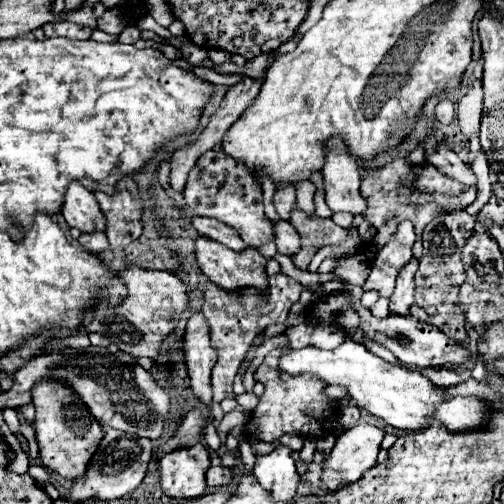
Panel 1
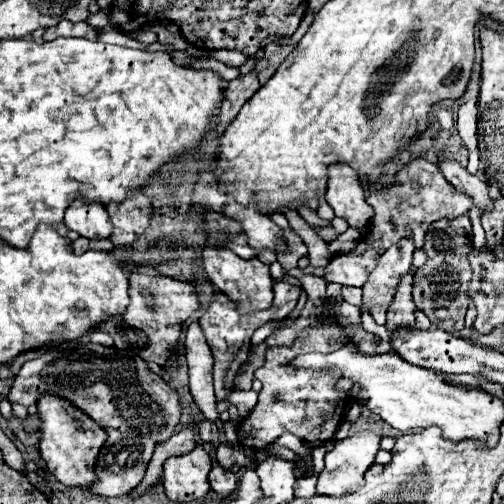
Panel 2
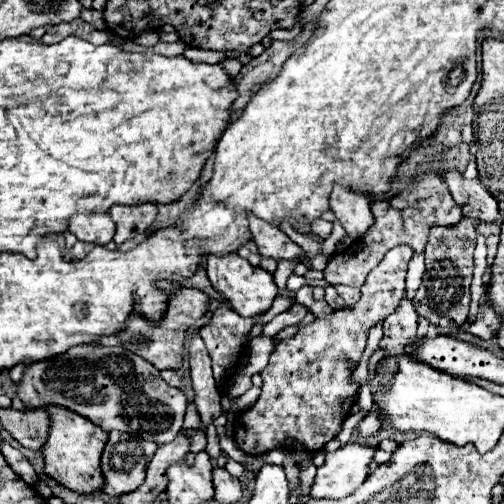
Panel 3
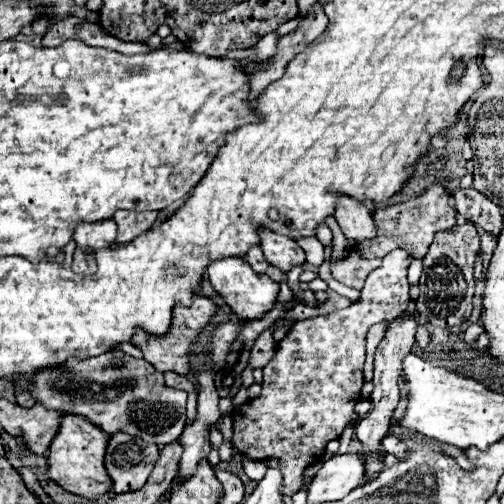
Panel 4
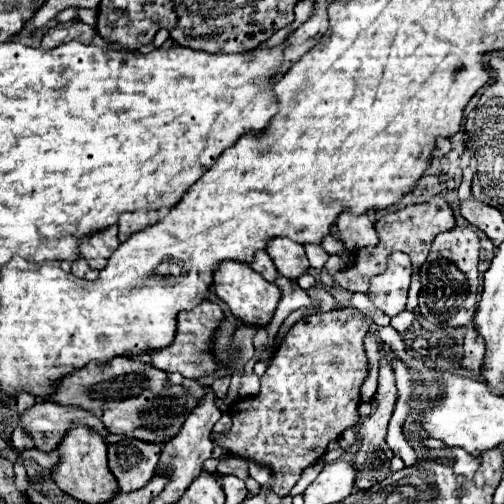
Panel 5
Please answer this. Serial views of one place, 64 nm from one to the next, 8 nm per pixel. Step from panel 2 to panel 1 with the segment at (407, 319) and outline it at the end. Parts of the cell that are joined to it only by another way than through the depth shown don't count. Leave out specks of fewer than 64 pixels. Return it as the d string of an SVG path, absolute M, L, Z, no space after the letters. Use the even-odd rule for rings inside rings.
M412 258L398 274L394 294L390 296L390 312L410 314L410 306L414 304L414 272L418 268L418 260Z

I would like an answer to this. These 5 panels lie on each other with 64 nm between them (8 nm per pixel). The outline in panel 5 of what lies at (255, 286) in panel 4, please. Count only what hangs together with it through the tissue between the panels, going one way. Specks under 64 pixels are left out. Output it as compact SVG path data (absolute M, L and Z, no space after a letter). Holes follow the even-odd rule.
M224 260L218 264L218 268L214 270L212 288L218 294L218 298L222 298L228 304L230 312L236 318L240 318L244 324L258 324L258 326L266 326L272 320L276 306L278 306L278 300L282 296L282 292L276 284L264 280L248 264L236 262L236 260Z

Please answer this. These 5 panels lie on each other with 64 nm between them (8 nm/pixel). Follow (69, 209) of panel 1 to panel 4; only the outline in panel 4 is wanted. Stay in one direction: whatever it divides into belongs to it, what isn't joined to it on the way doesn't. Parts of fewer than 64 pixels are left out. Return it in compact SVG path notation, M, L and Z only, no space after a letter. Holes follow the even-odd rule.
M114 220L78 222L74 228L74 240L82 250L112 246L116 240L116 222Z

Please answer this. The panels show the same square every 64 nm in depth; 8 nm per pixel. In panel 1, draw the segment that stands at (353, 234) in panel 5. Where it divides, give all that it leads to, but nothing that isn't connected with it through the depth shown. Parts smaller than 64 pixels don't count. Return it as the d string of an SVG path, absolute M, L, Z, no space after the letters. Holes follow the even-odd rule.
M340 136L326 142L326 164L322 168L326 204L332 212L364 214L366 200L360 196L360 170L356 158Z

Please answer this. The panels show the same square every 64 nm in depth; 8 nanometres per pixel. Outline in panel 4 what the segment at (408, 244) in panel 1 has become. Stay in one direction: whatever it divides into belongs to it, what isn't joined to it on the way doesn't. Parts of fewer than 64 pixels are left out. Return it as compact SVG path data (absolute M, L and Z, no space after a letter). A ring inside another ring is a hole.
M396 248L384 256L382 266L370 272L366 284L362 288L362 298L350 304L344 310L336 310L326 316L316 316L308 320L296 322L290 332L278 342L274 358L264 366L264 382L262 394L256 400L250 400L240 406L240 412L234 412L234 438L232 446L254 460L278 458L280 470L284 474L284 492L292 496L302 486L302 472L306 466L314 464L322 454L330 440L338 438L350 420L358 420L354 412L354 404L360 400L360 390L364 384L362 366L366 358L366 334L370 326L378 322L388 322L392 316L400 316L408 306L408 280L406 270L410 266L412 256L404 252L404 248Z

